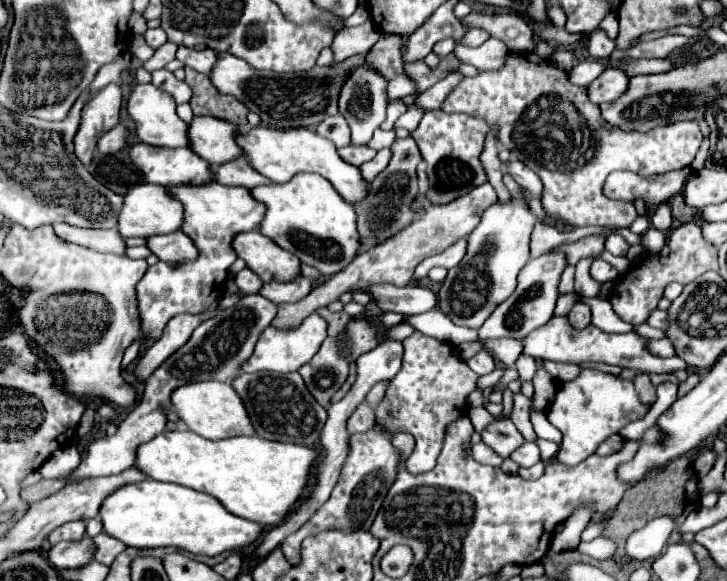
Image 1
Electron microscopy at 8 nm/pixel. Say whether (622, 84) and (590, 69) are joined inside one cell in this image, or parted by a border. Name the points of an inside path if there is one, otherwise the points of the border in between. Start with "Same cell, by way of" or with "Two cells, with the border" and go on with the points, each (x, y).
Two cells, with the border (587, 88), (587, 86), (592, 81), (594, 81), (596, 77), (599, 77), (604, 72), (604, 69), (607, 69), (608, 64)

